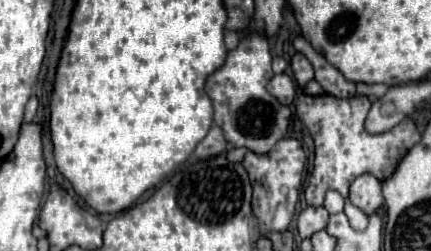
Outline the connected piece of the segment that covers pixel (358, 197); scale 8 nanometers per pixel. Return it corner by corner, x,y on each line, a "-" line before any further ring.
369,173
359,175
359,179
355,179
355,183
351,183
349,199
365,215
373,215
373,213
377,213
383,207
381,183
373,175
369,175

